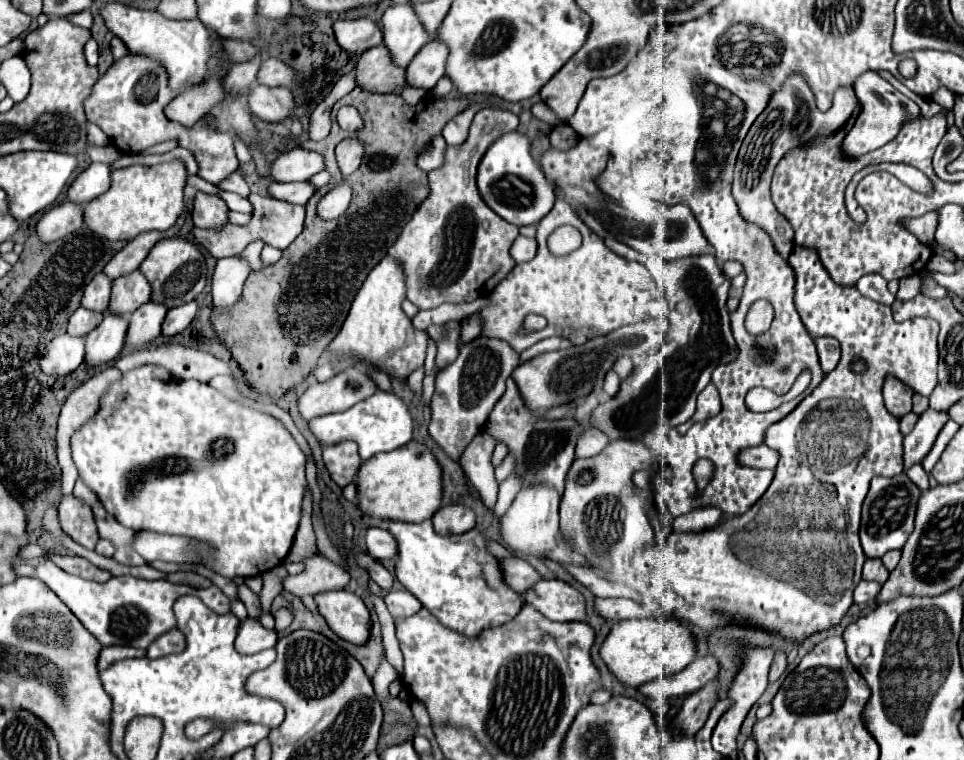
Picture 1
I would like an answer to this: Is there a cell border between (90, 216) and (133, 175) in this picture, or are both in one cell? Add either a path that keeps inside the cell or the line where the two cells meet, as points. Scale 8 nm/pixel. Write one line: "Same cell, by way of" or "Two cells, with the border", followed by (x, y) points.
Same cell, by way of (116, 195)

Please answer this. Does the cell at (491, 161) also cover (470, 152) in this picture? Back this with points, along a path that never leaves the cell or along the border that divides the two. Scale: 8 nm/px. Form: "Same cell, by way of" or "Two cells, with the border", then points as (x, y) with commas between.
Two cells, with the border (516, 131), (500, 136), (486, 150), (477, 169), (476, 184), (484, 202), (506, 222), (519, 227)

